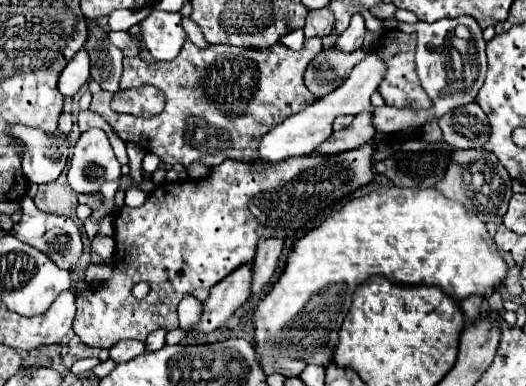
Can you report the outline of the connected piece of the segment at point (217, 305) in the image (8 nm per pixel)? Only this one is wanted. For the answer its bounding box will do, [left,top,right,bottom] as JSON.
[165,262,253,344]

